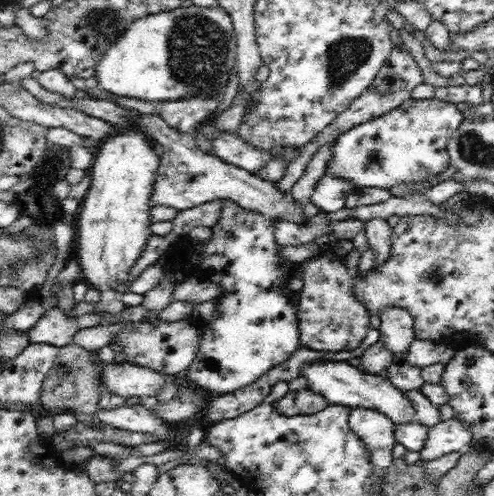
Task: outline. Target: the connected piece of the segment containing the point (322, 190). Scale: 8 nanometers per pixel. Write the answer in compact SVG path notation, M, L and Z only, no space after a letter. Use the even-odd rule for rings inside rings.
M324 174L311 196L311 202L318 208L319 213L327 215L329 212L338 212L347 206L348 192L352 188L347 182Z

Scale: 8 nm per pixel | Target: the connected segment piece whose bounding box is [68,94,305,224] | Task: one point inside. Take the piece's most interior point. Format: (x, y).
(188, 176)

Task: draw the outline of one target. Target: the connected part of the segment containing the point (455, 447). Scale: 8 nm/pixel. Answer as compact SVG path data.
M456 419L438 421L434 426L427 427L426 438L420 447L420 459L433 461L452 451L462 451L471 441L471 434L464 424Z

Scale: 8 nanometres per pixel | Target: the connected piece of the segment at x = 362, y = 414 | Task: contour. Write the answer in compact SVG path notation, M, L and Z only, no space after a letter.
M353 407L349 423L352 429L364 438L375 453L377 471L381 480L386 476L386 468L392 463L394 420L384 411L372 407Z

